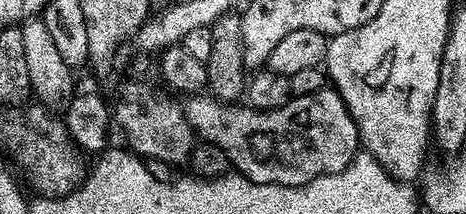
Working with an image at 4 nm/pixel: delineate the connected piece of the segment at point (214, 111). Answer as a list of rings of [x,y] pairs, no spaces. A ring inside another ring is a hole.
[[[325,87],[322,91],[311,93],[310,95],[302,95],[301,97],[293,96],[291,99],[284,102],[282,105],[275,107],[253,107],[247,103],[229,103],[227,100],[220,100],[219,97],[207,95],[207,97],[196,97],[200,95],[192,95],[188,102],[183,102],[182,108],[184,118],[188,120],[193,130],[203,140],[211,144],[216,144],[225,158],[229,157],[232,160],[232,165],[237,174],[243,175],[248,180],[253,181],[256,185],[304,185],[307,181],[313,181],[316,177],[322,177],[326,173],[335,173],[344,168],[345,164],[356,156],[358,149],[354,144],[354,126],[352,124],[352,116],[350,111],[344,105],[344,100],[335,88]]]

